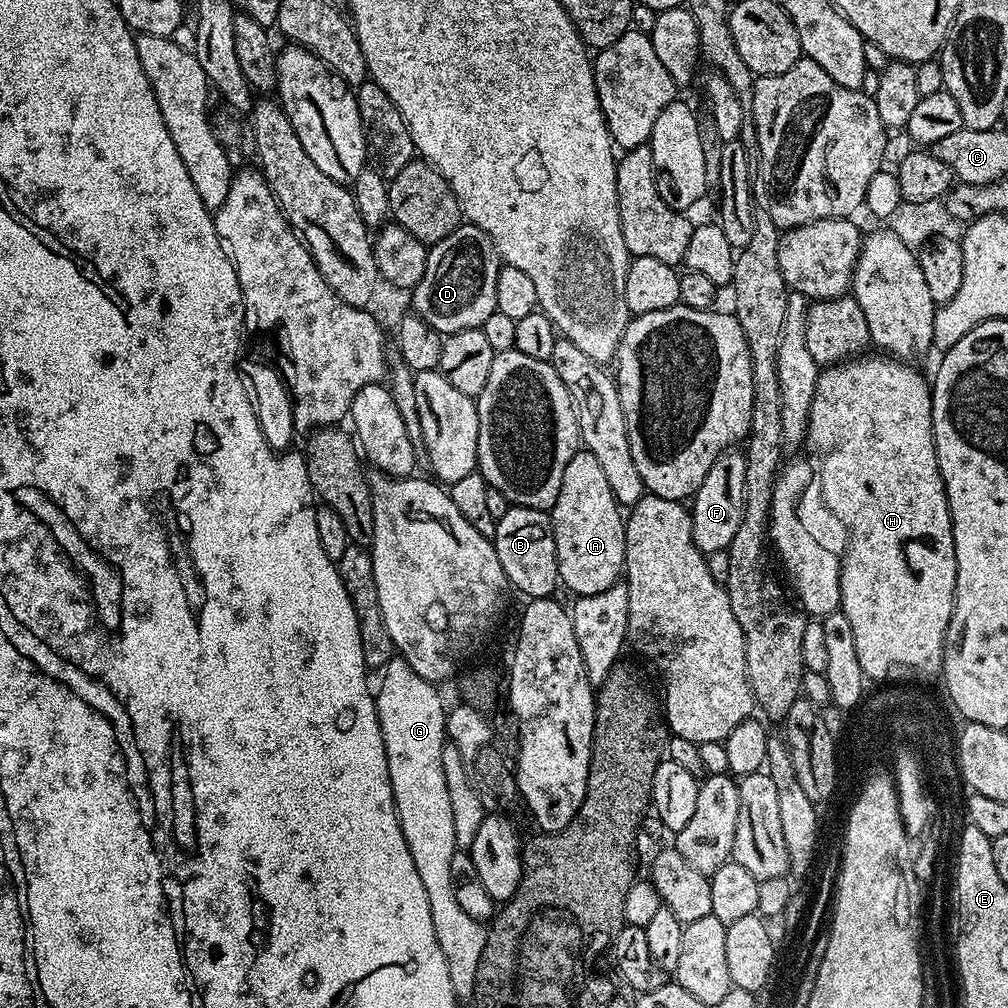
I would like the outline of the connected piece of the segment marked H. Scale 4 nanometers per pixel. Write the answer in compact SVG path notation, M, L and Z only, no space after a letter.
M861 354L851 360L845 360L842 364L833 364L825 367L820 373L816 389L814 390L814 402L810 406L810 418L808 419L808 438L807 443L821 444L824 448L832 448L824 456L824 465L818 468L818 483L820 485L820 493L824 496L826 506L848 527L850 539L848 546L844 550L844 555L840 562L840 606L839 611L846 614L846 619L850 621L850 631L854 634L854 650L858 653L858 666L862 666L865 677L869 681L872 680L896 680L892 682L900 682L903 676L932 676L941 671L944 663L944 635L948 632L948 623L952 617L952 607L956 601L956 555L954 554L954 534L952 533L952 519L950 518L950 506L946 498L946 490L942 482L942 474L938 470L938 458L934 450L934 434L932 433L932 390L929 381L924 381L924 376L919 372L919 367L913 366L911 363L895 359L887 354L875 354L876 356L868 356L869 354Z

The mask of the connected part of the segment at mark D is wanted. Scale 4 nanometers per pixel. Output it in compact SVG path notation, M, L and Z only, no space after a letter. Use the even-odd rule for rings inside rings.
M461 223L449 236L427 249L425 273L411 289L411 311L441 334L483 328L496 310L498 270L502 261L494 242L473 224Z

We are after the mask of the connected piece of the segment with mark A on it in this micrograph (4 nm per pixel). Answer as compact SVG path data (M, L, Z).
M578 450L574 458L566 462L562 486L550 515L560 584L568 587L576 596L602 594L602 590L617 584L624 570L626 520L621 505L616 503L610 490L610 482L606 482L602 466L592 452Z

